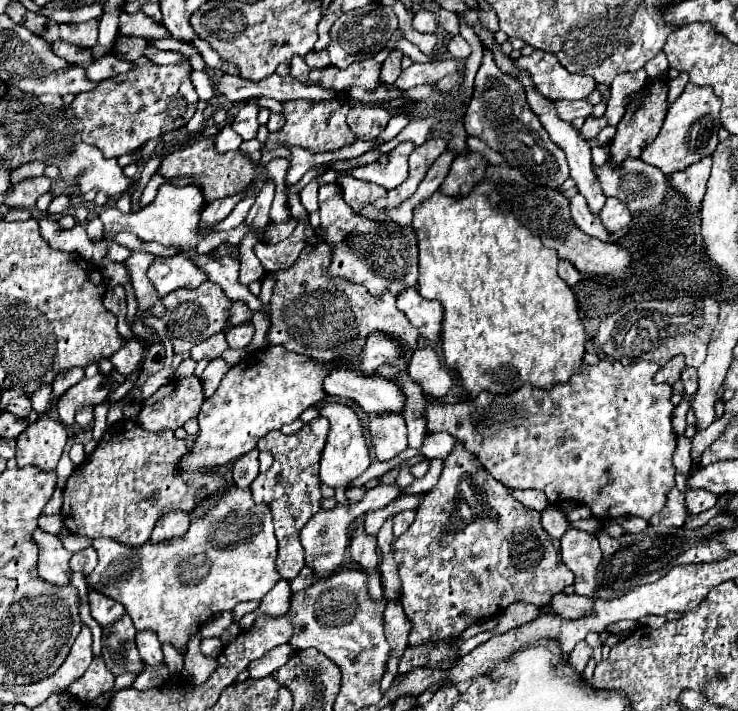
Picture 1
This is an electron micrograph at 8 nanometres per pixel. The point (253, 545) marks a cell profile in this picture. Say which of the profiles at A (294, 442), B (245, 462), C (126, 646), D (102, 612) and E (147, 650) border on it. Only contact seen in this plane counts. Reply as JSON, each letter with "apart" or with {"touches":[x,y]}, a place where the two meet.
{"A":{"touches":[273,529]},"B":{"touches":[240,487]},"C":{"touches":[131,621]},"D":{"touches":[109,597]},"E":{"touches":[154,633]}}

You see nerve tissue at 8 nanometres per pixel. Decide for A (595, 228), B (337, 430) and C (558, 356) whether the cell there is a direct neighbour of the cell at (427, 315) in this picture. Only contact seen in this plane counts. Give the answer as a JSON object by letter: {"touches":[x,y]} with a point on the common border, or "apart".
{"A":"apart","B":"apart","C":{"touches":[440,303]}}

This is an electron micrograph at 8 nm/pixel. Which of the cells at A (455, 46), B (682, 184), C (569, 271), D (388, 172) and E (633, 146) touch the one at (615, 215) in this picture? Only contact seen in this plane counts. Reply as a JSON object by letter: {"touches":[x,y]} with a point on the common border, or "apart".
{"A":"apart","B":"apart","C":"apart","D":"apart","E":"apart"}

